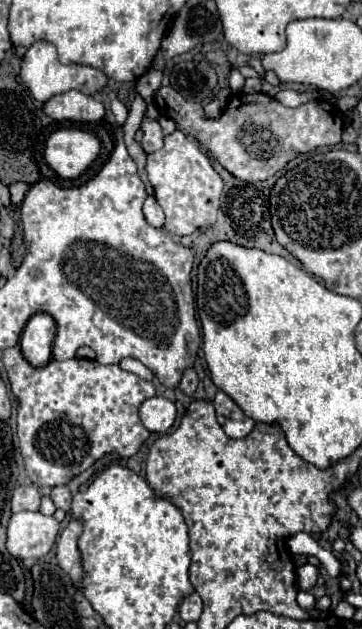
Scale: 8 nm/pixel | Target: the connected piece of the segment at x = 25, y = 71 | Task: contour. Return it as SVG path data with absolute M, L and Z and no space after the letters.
M35 42L35 44L27 50L27 54L25 54L25 58L23 58L23 64L21 64L21 78L23 78L23 82L27 84L27 88L31 90L33 98L35 98L37 102L41 102L41 104L43 104L43 102L49 102L55 94L65 94L67 90L73 90L73 88L87 94L89 90L87 90L87 84L85 84L85 82L93 82L93 94L99 92L99 90L107 84L107 76L105 76L101 70L97 70L97 68L61 64L61 62L57 60L57 50L55 50L55 46L49 44L49 42Z

